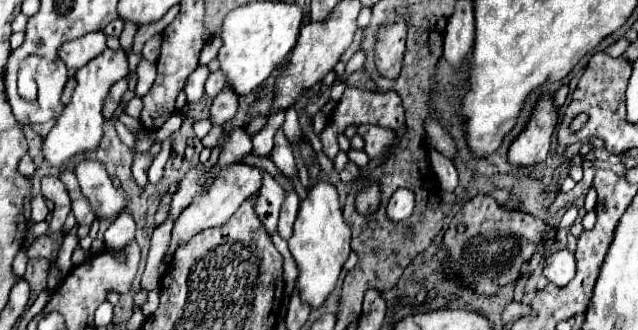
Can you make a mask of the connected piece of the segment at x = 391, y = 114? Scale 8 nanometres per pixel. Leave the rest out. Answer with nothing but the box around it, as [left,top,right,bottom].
[318,87,404,159]

